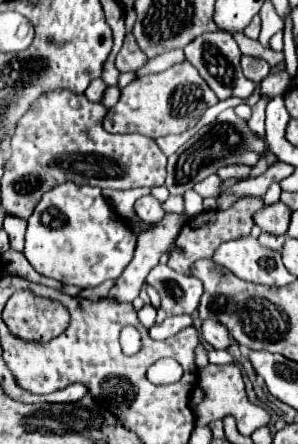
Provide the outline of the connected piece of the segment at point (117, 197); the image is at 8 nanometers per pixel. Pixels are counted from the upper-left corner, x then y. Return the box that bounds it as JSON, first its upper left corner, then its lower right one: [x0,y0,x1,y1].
[102,187,150,219]

